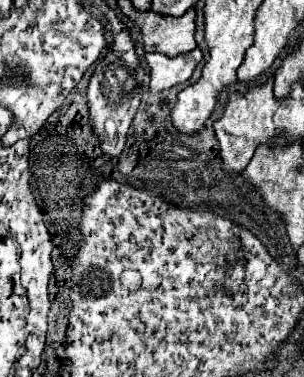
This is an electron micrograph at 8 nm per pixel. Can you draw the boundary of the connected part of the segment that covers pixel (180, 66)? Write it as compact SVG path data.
M200 48L180 54L176 58L166 58L164 54L146 54L146 64L150 66L150 90L160 92L184 84L192 76L200 60Z

